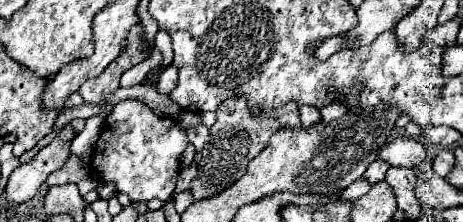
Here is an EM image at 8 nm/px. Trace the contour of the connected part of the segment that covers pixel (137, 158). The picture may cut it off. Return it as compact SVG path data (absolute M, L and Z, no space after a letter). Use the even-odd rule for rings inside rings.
M120 101L112 107L102 127L100 139L92 155L92 169L100 181L114 183L120 193L126 193L130 201L166 201L172 197L176 179L180 173L180 157L186 149L186 133L170 117L152 113L140 101Z

